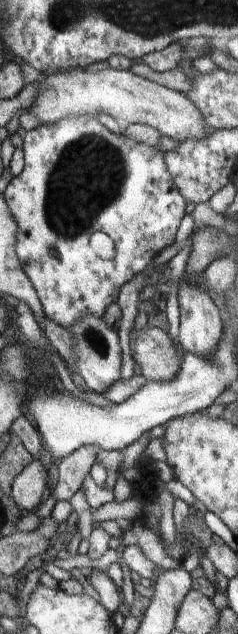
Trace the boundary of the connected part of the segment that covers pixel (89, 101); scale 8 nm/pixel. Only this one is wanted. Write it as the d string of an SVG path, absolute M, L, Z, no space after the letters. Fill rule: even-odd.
M68 69L66 72L41 76L39 95L28 112L33 112L42 125L51 125L66 117L90 115L97 119L98 112L109 114L123 130L134 123L144 123L159 130L164 136L176 138L177 142L202 139L210 134L200 110L184 93L169 89L153 81L135 75L131 71L116 69L90 72L90 70Z

